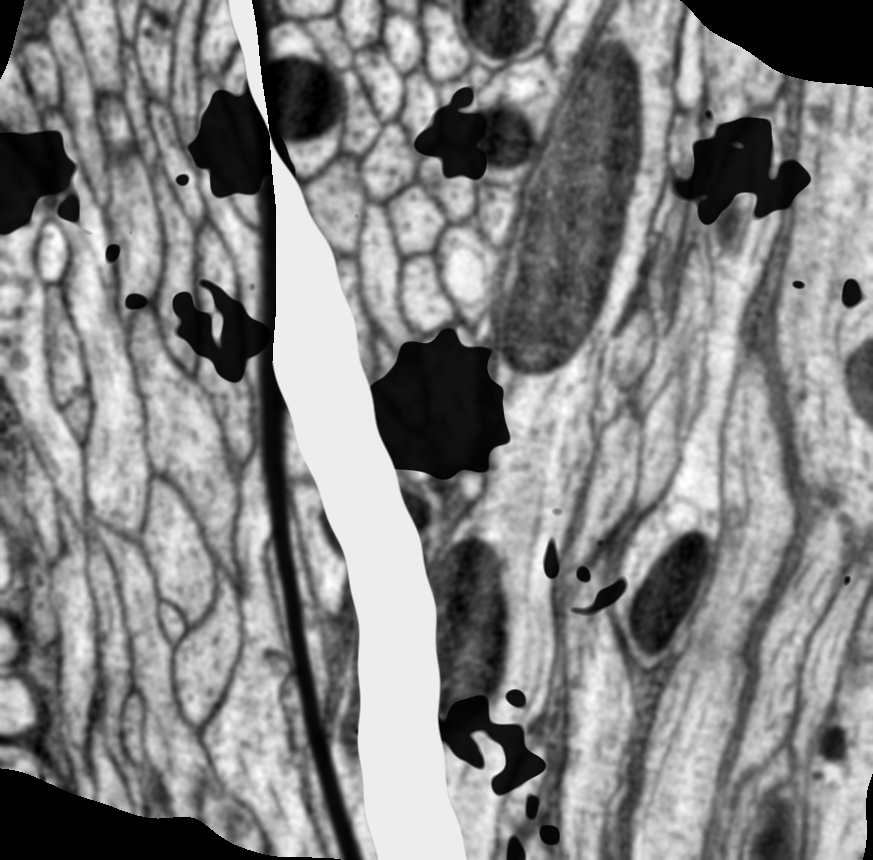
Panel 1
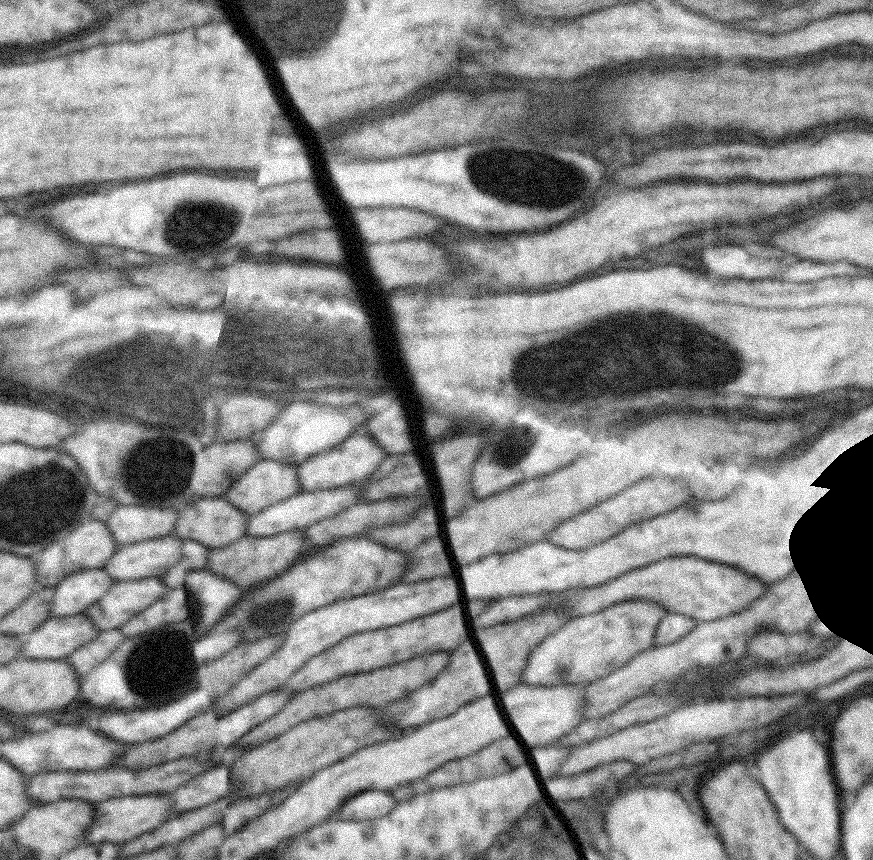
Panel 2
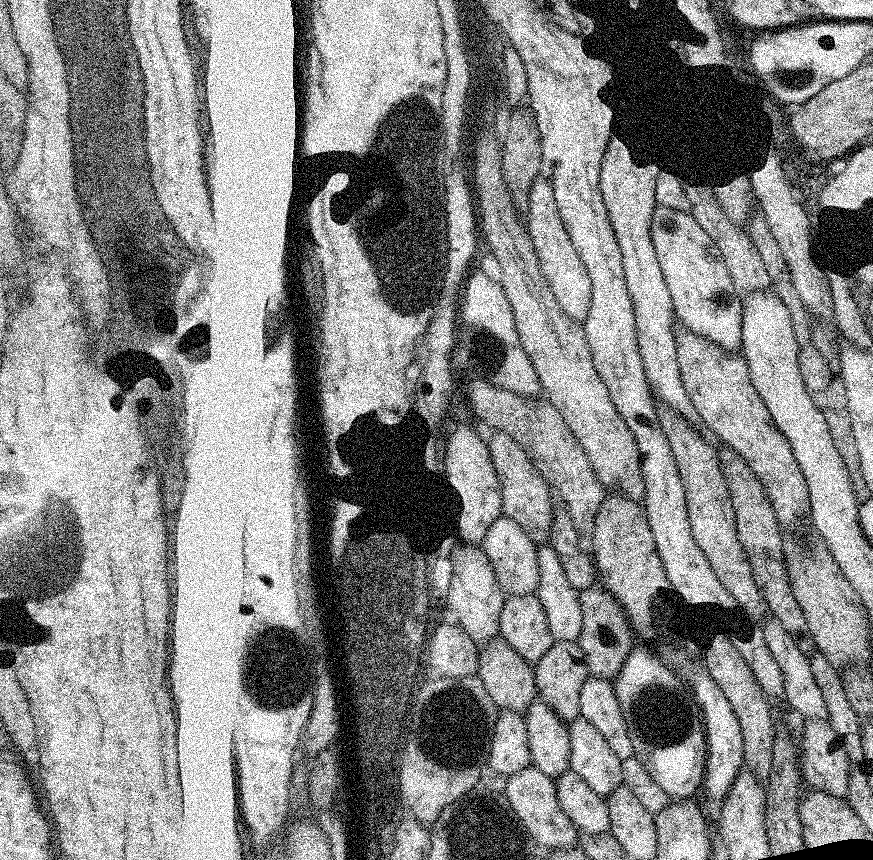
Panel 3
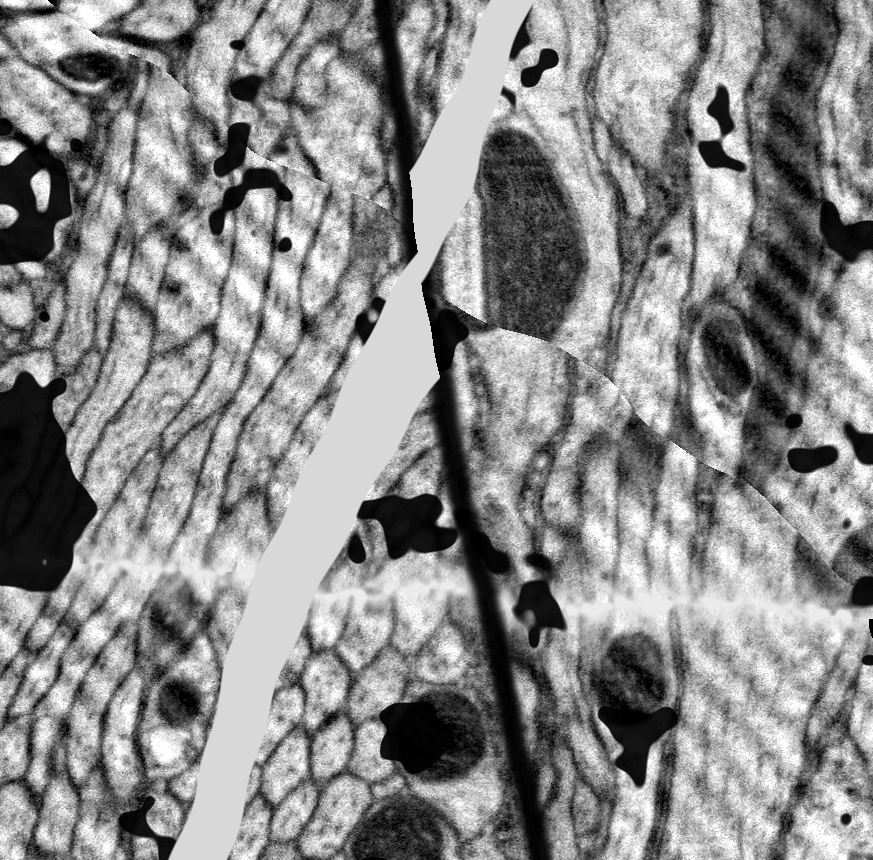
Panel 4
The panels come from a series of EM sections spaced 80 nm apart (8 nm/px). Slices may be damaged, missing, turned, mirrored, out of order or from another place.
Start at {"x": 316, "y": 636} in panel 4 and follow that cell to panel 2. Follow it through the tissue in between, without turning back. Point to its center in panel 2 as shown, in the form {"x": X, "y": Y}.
{"x": 303, "y": 509}

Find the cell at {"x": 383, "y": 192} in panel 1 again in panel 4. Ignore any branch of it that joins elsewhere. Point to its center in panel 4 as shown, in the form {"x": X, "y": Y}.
{"x": 325, "y": 680}

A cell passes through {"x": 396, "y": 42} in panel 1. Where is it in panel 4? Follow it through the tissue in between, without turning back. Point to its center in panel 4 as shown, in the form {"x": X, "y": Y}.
{"x": 290, "y": 817}

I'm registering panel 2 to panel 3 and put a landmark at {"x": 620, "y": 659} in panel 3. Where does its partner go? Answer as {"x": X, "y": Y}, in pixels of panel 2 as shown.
{"x": 219, "y": 576}

